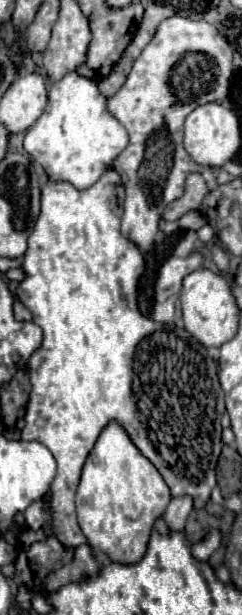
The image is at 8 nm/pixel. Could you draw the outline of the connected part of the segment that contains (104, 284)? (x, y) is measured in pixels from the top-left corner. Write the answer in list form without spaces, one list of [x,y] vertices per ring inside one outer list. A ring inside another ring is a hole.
[[[106,171],[86,191],[56,181],[48,181],[42,187],[42,213],[28,237],[28,251],[22,263],[28,277],[16,289],[16,297],[32,311],[34,323],[44,331],[40,349],[36,349],[28,361],[32,393],[20,439],[40,441],[58,463],[58,473],[50,487],[52,507],[44,507],[42,499],[34,501],[34,505],[24,511],[24,517],[28,517],[30,529],[48,527],[66,547],[86,543],[76,521],[74,493],[88,453],[102,429],[112,421],[126,429],[140,453],[160,471],[172,497],[190,495],[194,509],[202,509],[216,485],[216,463],[222,443],[220,419],[224,415],[224,393],[220,393],[216,375],[218,367],[212,357],[208,359],[206,347],[192,339],[186,329],[176,329],[172,323],[156,323],[140,313],[138,279],[144,273],[144,257],[132,241],[120,235],[122,203],[118,185],[118,173]]]

